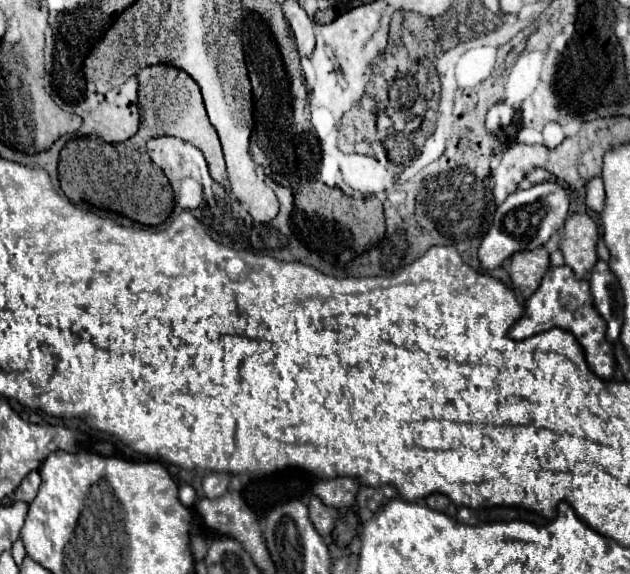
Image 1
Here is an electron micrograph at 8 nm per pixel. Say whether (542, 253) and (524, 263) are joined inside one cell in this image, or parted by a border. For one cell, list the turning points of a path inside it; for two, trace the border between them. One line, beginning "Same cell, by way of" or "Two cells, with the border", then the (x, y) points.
Same cell, by way of (534, 258)

